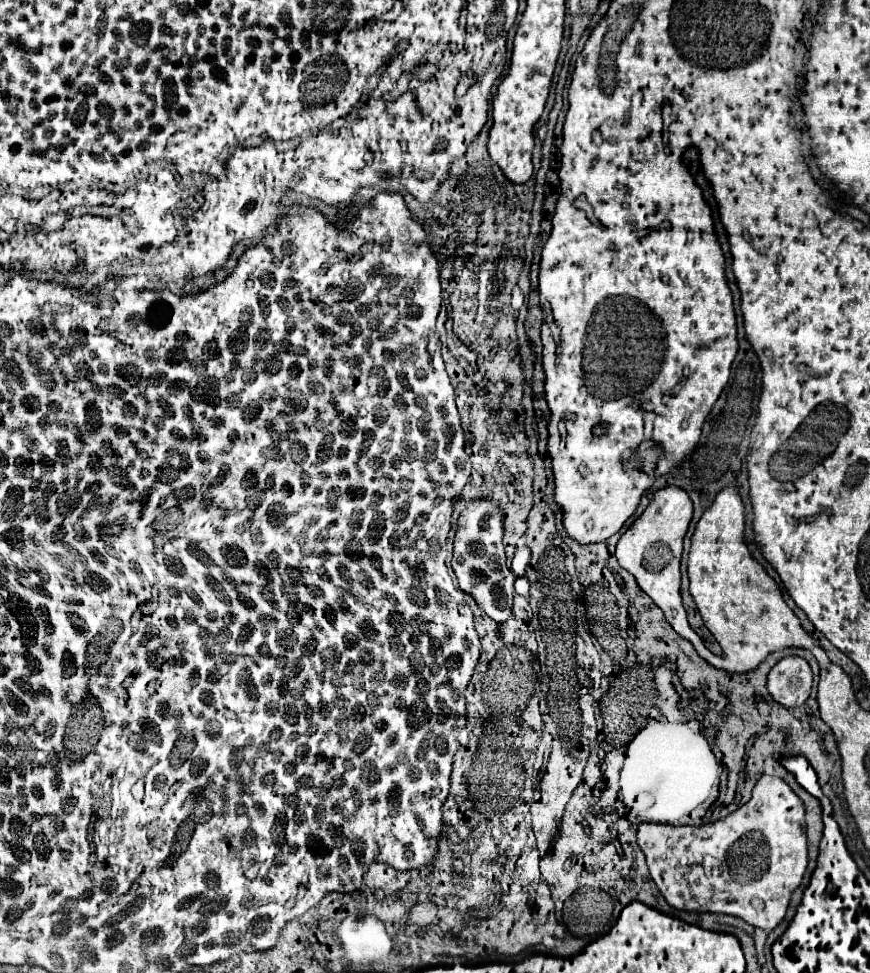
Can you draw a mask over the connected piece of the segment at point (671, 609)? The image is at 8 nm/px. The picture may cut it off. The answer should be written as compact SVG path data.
M666 485L664 489L660 489L654 495L654 499L646 507L646 511L636 519L636 523L632 523L634 539L630 539L630 529L628 529L620 537L614 555L616 555L618 563L636 577L640 589L664 611L664 615L666 615L668 623L674 627L674 631L678 635L682 635L684 639L688 639L702 659L706 659L710 665L720 669L722 667L722 657L718 657L710 649L706 649L702 639L690 627L690 623L686 619L686 609L684 609L682 597L680 597L682 541L684 541L684 535L686 535L688 525L692 521L692 511L694 511L692 501L690 501L690 497L684 489L674 485Z

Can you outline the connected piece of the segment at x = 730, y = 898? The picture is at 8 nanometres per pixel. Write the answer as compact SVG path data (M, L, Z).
M764 773L752 791L752 799L726 819L700 827L642 821L638 825L638 845L646 855L654 883L674 909L728 913L772 931L784 919L790 895L800 885L808 865L804 803L782 777Z

